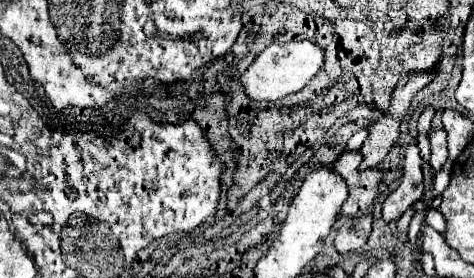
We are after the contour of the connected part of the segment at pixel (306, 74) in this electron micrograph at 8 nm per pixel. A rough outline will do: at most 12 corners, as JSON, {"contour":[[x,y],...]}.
{"contour":[[308,39],[272,43],[242,73],[250,99],[306,87],[324,51]]}

